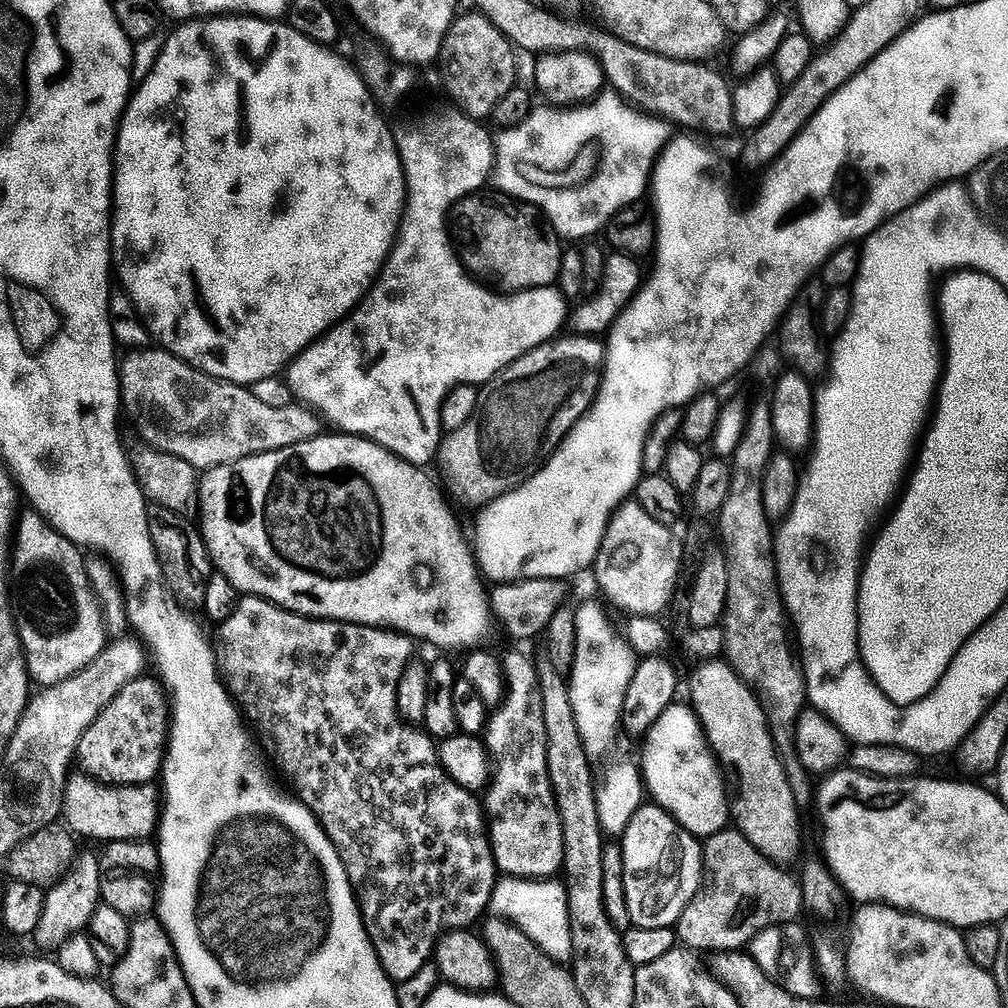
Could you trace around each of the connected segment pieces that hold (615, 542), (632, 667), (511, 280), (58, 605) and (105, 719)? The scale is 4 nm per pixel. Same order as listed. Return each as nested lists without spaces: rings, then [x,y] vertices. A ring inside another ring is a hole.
[[[625,502],[616,510],[600,543],[594,571],[600,592],[629,617],[659,617],[668,608],[680,580],[680,556],[672,541],[673,529],[659,525],[638,502]]]
[[[585,601],[574,614],[576,640],[570,694],[575,718],[621,716],[625,695],[638,665],[635,649],[623,635],[618,636],[597,602]],[[610,710],[614,710],[612,716]]]
[[[496,190],[491,191],[466,196],[452,208],[450,235],[458,249],[460,261],[473,277],[495,286],[504,294],[529,292],[532,288],[553,287],[559,281],[560,267],[565,254],[565,249],[560,248],[561,237],[553,233],[540,209],[533,204],[525,204]]]
[[[28,510],[18,520],[18,564],[28,568],[24,572],[24,585],[20,592],[28,601],[19,605],[15,613],[16,629],[20,632],[20,641],[24,647],[24,655],[28,662],[28,674],[36,680],[41,689],[54,687],[55,684],[66,682],[71,676],[76,676],[92,662],[106,647],[106,625],[104,614],[88,580],[86,556],[71,540],[56,531],[39,512]]]
[[[139,678],[131,681],[97,716],[97,720],[82,734],[78,763],[85,777],[109,786],[139,786],[152,784],[161,775],[170,739],[170,696],[159,679]]]

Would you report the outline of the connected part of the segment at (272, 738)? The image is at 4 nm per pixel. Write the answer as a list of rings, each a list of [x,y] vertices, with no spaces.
[[[244,596],[236,606],[236,613],[219,625],[220,645],[215,645],[216,663],[220,679],[228,695],[238,705],[241,713],[249,721],[256,723],[260,731],[260,740],[268,751],[276,768],[292,783],[295,799],[304,804],[316,816],[316,821],[324,828],[336,853],[344,863],[348,880],[352,884],[360,905],[360,914],[364,918],[364,928],[376,951],[378,962],[389,980],[397,985],[414,978],[433,959],[441,937],[450,932],[467,929],[476,919],[489,911],[492,893],[498,881],[496,859],[492,853],[490,828],[486,823],[486,812],[473,793],[468,792],[448,776],[440,763],[437,741],[428,735],[423,727],[403,719],[398,704],[399,680],[404,669],[413,659],[413,641],[409,637],[386,628],[371,628],[368,624],[345,624],[338,620],[318,620],[310,616],[299,616],[297,612],[288,612],[276,604],[261,600],[259,596]]]

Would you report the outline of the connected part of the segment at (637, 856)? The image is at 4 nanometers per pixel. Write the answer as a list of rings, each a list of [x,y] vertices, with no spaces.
[[[643,806],[633,814],[632,823],[622,835],[624,853],[624,892],[631,923],[638,928],[672,928],[696,896],[696,883],[702,879],[702,844],[697,837],[685,834],[680,823],[666,809]]]

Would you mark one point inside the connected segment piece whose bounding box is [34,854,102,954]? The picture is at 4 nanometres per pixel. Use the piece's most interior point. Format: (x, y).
(69, 908)

